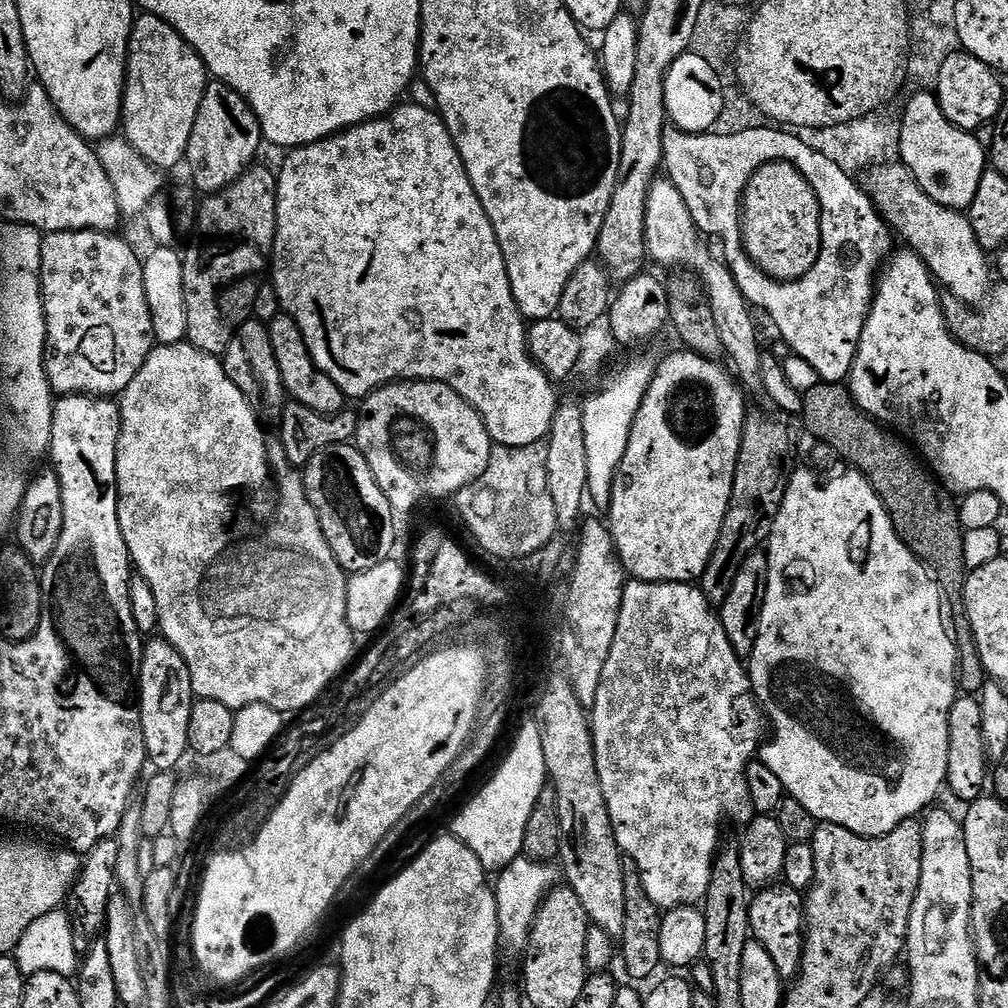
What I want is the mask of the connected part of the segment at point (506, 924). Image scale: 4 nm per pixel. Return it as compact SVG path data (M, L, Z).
M525 855L514 859L502 872L497 873L494 880L496 909L499 920L499 946L497 948L497 965L501 968L501 981L512 983L517 977L517 968L521 967L524 954L529 946L532 926L536 914L545 897L565 883L563 867L551 862L532 861Z

